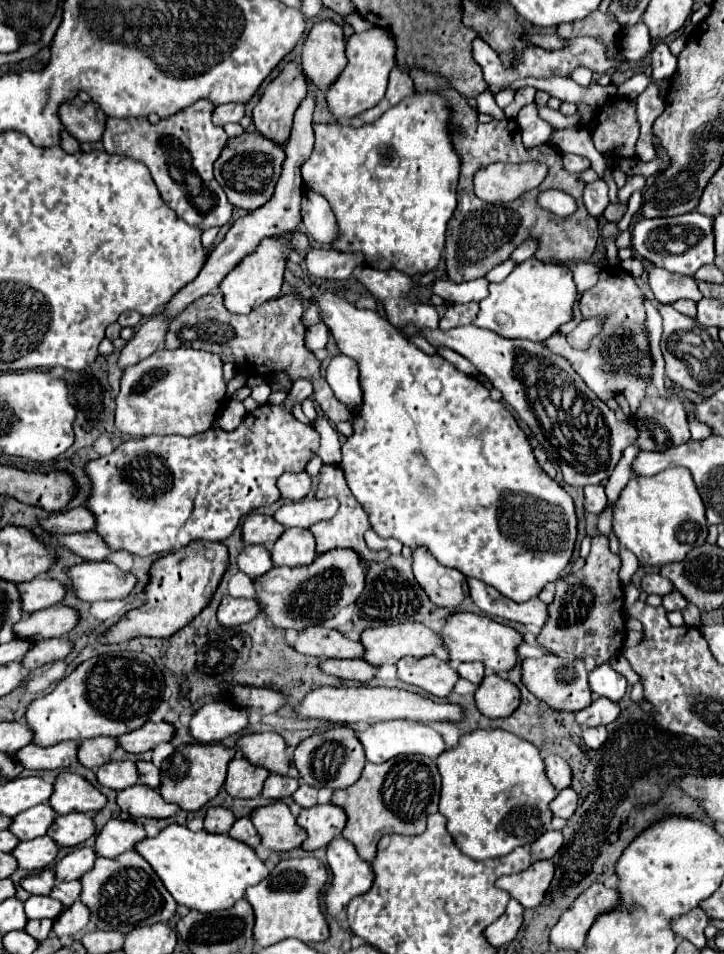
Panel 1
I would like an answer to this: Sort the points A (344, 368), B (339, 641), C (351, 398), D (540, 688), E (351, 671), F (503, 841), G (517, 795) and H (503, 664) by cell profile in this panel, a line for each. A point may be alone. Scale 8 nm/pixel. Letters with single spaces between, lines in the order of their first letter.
A C
B
D
E
F G
H

